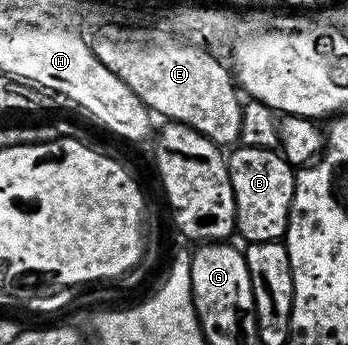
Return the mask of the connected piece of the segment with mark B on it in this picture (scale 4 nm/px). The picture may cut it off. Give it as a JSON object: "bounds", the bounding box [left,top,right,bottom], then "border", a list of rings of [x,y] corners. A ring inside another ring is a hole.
{"bounds":[226,145,297,242],"border":[[[240,145],[227,154],[226,162],[229,169],[230,184],[234,193],[234,207],[236,208],[235,232],[244,236],[245,242],[279,241],[288,232],[288,216],[292,200],[296,194],[297,170],[287,161],[283,152],[276,149],[263,149]]]}

